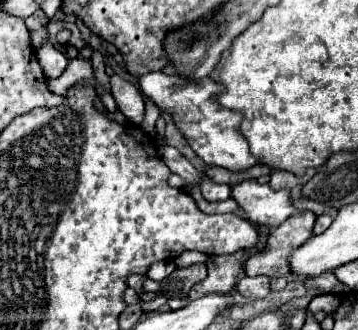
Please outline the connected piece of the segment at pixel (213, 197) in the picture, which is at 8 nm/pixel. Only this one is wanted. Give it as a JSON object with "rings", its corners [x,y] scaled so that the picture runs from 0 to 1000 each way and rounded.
{"rings":[[[567,533],[567,552],[561,552],[561,582],[567,582],[567,600],[584,606],[584,612],[617,612],[617,606],[634,606],[645,594],[640,564],[589,552],[589,539],[573,539],[573,533]]]}

